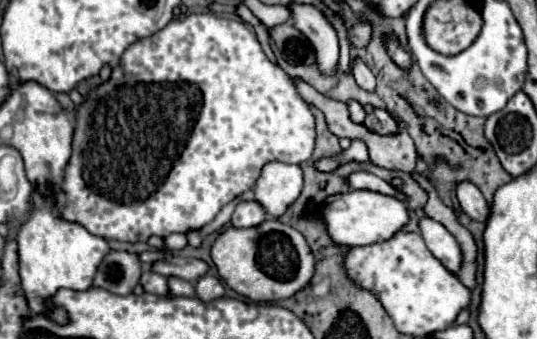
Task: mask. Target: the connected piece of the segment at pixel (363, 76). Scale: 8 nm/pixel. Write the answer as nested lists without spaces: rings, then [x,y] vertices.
[[[356,59],[354,65],[352,65],[352,73],[354,73],[356,83],[358,83],[362,89],[374,91],[374,87],[376,87],[376,77],[374,77],[374,73],[364,65],[364,61]]]

